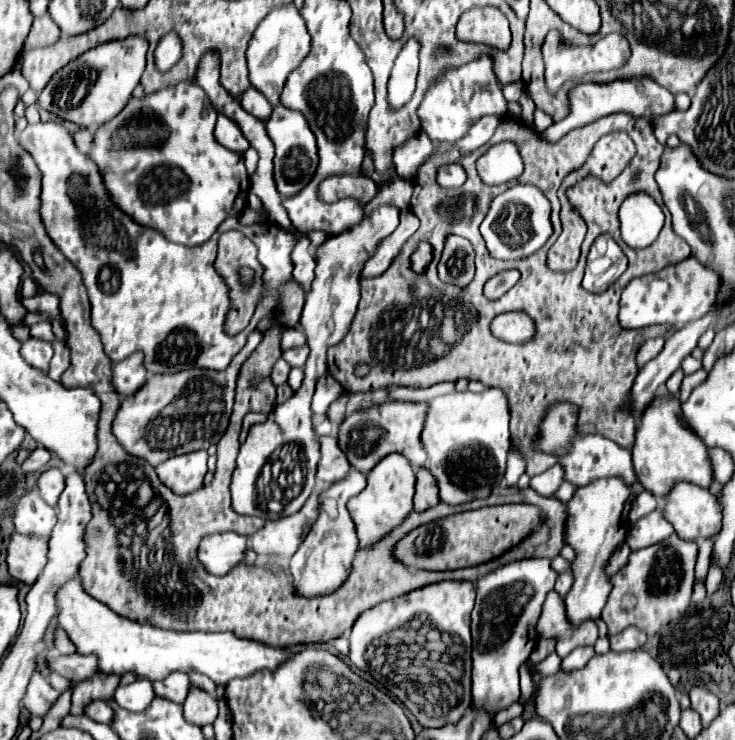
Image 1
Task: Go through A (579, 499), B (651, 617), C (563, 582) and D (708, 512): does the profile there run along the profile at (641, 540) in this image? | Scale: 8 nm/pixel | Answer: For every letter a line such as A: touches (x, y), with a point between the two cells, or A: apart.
A: touches (627, 532)
B: touches (654, 543)
C: apart
D: touches (667, 520)

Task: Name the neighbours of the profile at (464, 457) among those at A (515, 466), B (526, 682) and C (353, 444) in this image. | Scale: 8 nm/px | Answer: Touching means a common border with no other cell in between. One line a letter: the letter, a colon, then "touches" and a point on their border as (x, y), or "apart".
A: touches (506, 464)
B: apart
C: touches (420, 435)

